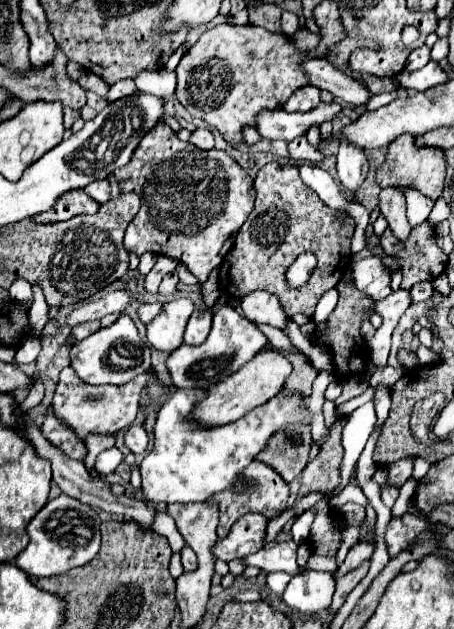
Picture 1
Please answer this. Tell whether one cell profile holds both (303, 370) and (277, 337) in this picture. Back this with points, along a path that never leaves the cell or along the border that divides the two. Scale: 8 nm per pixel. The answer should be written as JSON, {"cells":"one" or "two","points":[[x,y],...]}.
{"cells":"two","points":[[269,342],[272,343],[277,349],[283,349],[283,351],[288,351],[289,353],[297,353],[298,350]]}

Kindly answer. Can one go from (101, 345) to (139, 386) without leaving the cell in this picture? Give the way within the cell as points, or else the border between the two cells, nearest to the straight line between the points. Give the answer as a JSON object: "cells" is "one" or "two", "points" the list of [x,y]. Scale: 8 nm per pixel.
{"cells":"two","points":[[69,366],[85,384],[95,386],[107,384],[121,385],[151,370]]}

